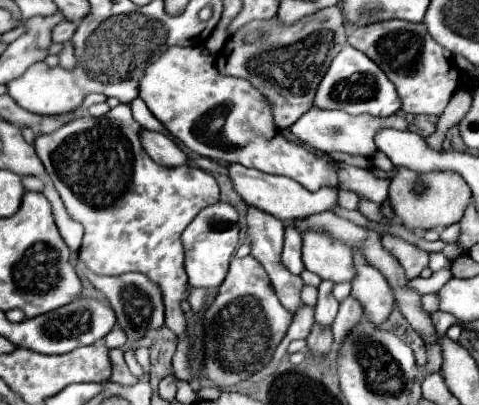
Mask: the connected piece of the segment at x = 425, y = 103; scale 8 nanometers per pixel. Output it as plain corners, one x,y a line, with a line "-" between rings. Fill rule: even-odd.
401,19
371,23
355,29
349,35
347,43
365,53
385,71
389,81
397,87
403,103
403,113
441,115
459,85
459,69
451,53
443,49
437,41
433,41
425,23
411,23

